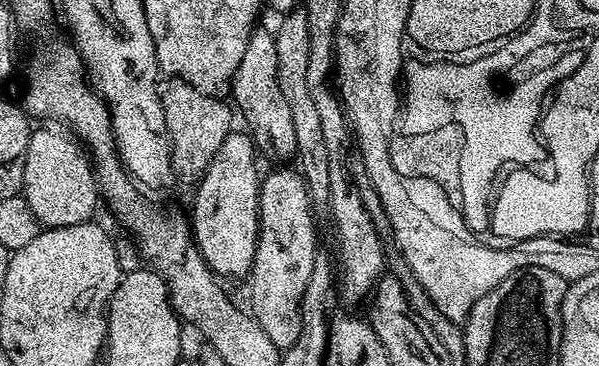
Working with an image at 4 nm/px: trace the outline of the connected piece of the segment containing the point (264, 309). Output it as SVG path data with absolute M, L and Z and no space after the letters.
M281 165L278 171L262 178L259 183L259 226L257 229L257 248L253 264L247 276L249 282L248 310L253 319L273 339L278 349L286 349L294 345L300 331L300 302L303 291L310 280L311 267L315 262L318 250L317 227L313 224L315 211L310 204L309 191L301 172L289 165Z

